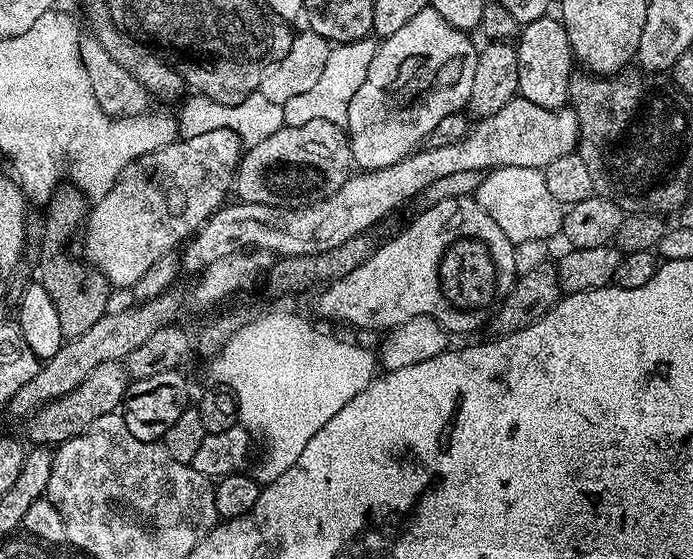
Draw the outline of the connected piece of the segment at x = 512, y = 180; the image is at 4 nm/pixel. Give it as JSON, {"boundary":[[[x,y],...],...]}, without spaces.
{"boundary":[[[506,166],[493,168],[481,179],[476,187],[474,198],[494,222],[498,222],[502,234],[510,238],[513,245],[527,240],[551,241],[552,236],[559,237],[564,226],[565,209],[552,197],[546,187],[546,178],[539,168],[526,166]]]}

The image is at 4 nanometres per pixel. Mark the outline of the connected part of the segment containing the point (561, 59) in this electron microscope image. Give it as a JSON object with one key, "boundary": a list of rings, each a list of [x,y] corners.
{"boundary":[[[549,14],[523,25],[515,41],[518,54],[519,99],[534,102],[534,106],[555,108],[568,104],[568,87],[574,75],[574,57],[570,38],[555,15]]]}

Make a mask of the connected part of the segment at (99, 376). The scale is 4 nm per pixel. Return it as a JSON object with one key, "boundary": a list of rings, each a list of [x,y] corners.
{"boundary":[[[121,361],[102,362],[102,366],[90,370],[90,374],[86,378],[86,382],[82,382],[82,386],[70,390],[70,394],[66,394],[62,398],[43,404],[39,410],[27,417],[23,421],[24,432],[33,440],[31,442],[33,445],[62,445],[70,438],[82,434],[97,418],[102,418],[102,414],[117,411],[123,405],[124,397],[128,394],[129,383],[128,369]]]}

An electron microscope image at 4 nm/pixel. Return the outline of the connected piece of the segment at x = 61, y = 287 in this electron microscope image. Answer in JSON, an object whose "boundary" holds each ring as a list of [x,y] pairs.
{"boundary":[[[74,186],[61,187],[46,205],[38,283],[44,287],[46,294],[50,294],[54,310],[58,310],[58,323],[65,338],[86,334],[86,330],[90,330],[90,326],[94,326],[94,322],[109,311],[108,299],[114,295],[112,285],[98,269],[83,259],[75,260],[68,253],[68,243],[75,232],[77,235],[81,231],[89,211],[88,197]]]}

